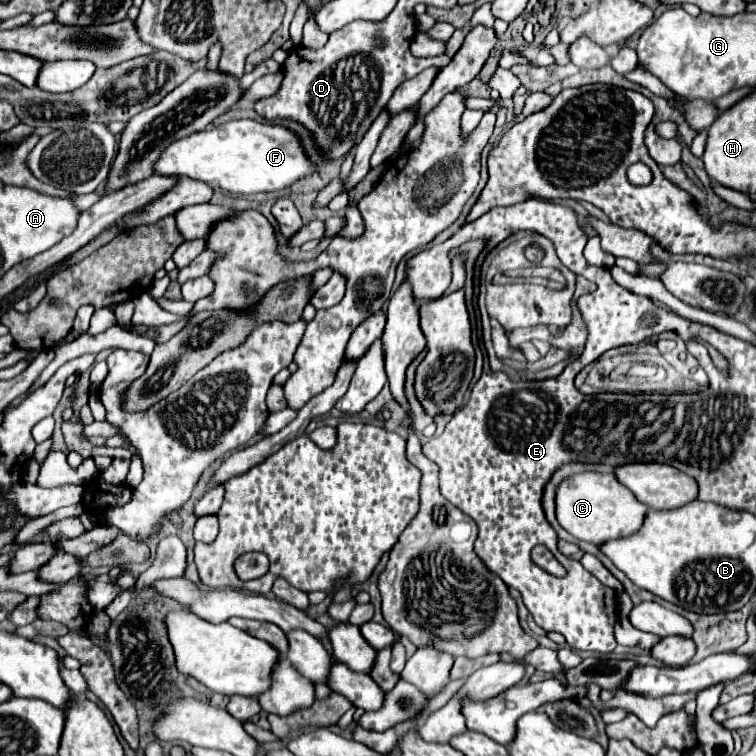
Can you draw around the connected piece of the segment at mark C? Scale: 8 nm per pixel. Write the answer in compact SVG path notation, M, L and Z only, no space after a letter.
M578 473L564 479L556 491L556 517L558 523L576 539L594 545L604 545L612 539L634 535L646 517L646 505L626 489L614 473Z

